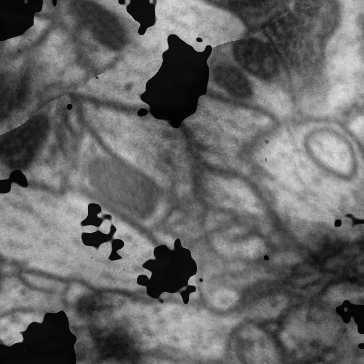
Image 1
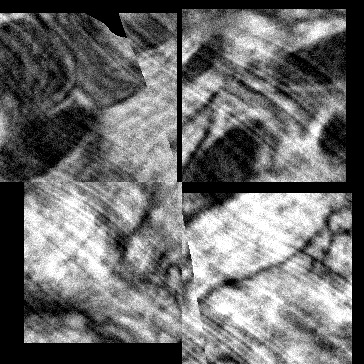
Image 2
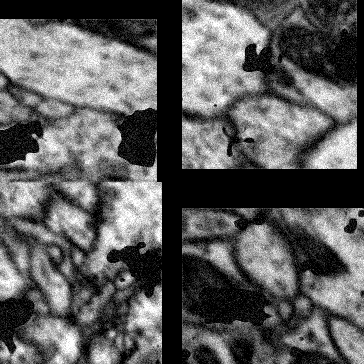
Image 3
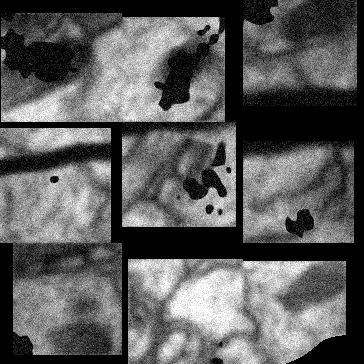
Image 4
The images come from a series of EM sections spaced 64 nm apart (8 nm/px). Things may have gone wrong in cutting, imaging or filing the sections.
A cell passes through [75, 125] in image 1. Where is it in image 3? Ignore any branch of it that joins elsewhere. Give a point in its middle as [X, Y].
[301, 306]

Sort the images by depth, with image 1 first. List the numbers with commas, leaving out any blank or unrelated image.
1, 3, 2, 4

